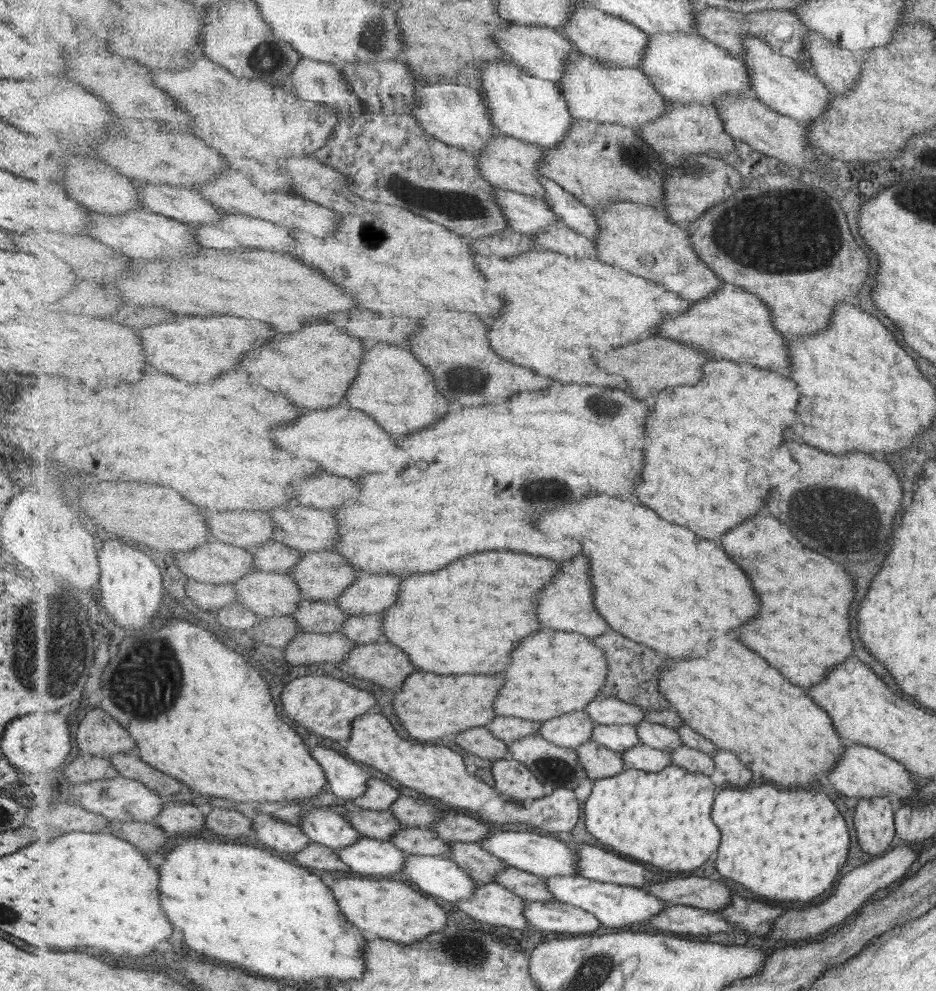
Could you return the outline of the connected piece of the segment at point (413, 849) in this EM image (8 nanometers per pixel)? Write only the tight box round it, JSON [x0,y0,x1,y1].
[392,827,451,856]

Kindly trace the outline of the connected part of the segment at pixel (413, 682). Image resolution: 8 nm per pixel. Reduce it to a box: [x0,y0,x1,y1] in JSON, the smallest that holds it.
[395,672,505,740]

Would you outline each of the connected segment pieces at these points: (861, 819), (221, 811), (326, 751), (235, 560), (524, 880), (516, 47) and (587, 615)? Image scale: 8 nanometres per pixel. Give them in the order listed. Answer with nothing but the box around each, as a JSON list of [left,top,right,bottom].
[[854,797,893,857],[206,808,257,838],[311,745,373,801],[174,541,257,584],[496,868,557,902],[494,23,577,83],[539,556,609,639]]

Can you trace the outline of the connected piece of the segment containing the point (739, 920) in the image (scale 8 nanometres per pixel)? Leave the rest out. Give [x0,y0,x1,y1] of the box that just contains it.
[718,894,787,935]

